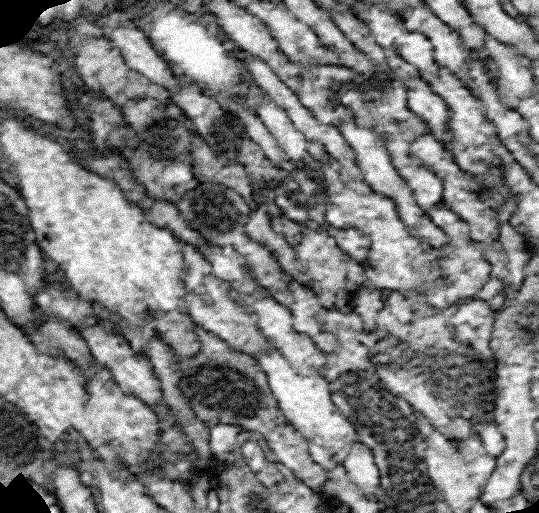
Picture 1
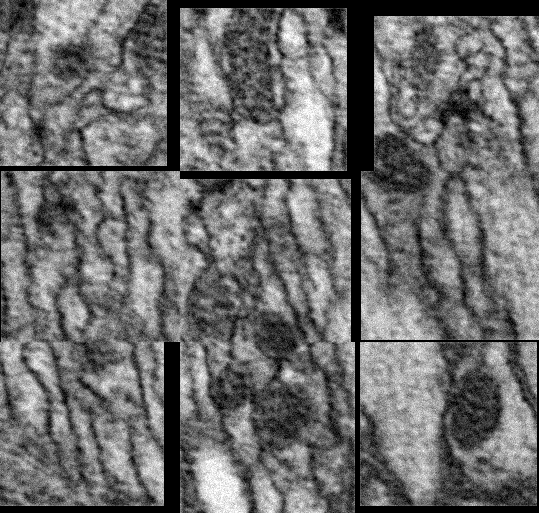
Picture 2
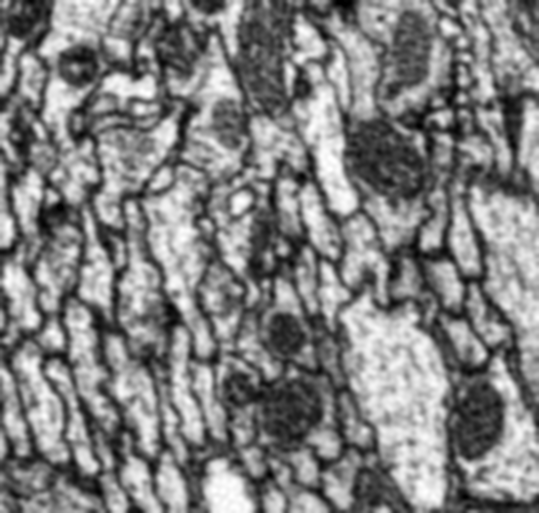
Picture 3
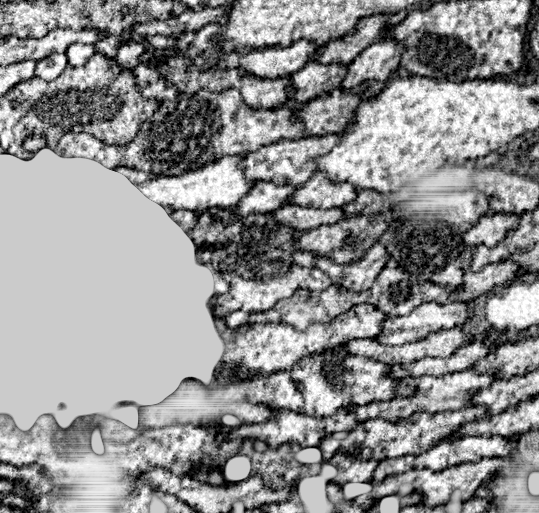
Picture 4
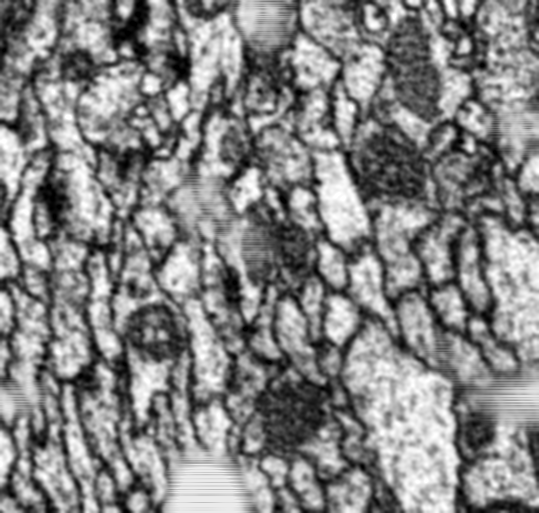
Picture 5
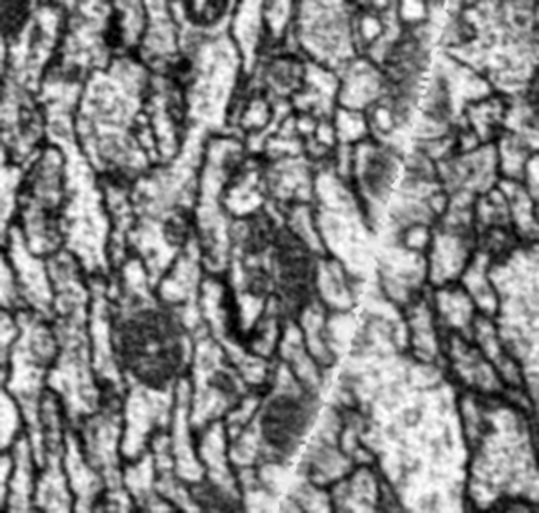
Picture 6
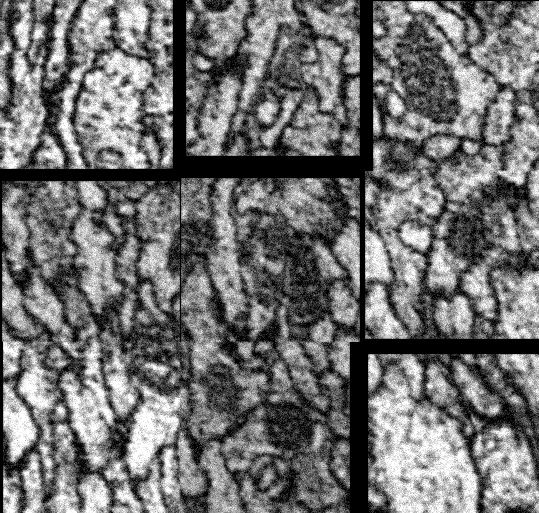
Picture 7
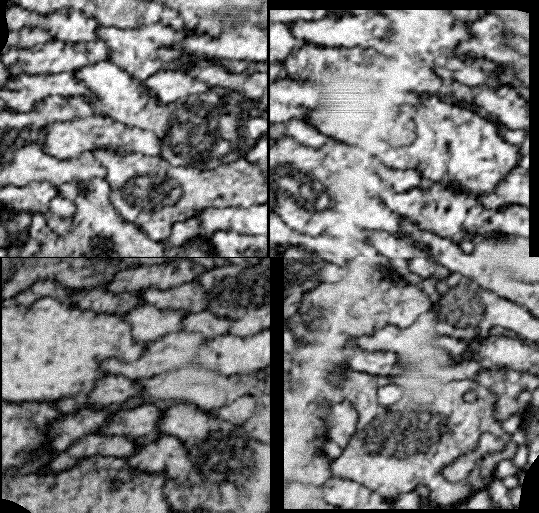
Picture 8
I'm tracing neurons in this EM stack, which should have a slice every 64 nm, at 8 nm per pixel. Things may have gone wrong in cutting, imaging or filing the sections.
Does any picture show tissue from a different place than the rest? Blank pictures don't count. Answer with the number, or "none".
none

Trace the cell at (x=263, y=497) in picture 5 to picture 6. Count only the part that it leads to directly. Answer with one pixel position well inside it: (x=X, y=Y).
(x=259, y=504)

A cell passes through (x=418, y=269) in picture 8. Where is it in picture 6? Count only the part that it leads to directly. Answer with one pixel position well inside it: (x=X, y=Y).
(x=257, y=113)

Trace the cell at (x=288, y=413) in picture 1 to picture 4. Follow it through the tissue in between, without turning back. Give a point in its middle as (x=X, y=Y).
(x=218, y=184)

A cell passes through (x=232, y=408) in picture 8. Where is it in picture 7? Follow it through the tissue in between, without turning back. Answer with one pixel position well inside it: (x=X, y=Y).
(x=418, y=236)

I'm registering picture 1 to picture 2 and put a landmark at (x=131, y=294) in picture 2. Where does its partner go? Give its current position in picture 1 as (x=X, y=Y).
(x=381, y=145)

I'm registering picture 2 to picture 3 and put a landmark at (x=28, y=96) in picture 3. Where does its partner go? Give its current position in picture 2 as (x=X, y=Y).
(x=15, y=91)

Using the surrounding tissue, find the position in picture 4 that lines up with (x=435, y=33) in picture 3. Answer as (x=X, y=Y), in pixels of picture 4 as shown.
(x=53, y=82)

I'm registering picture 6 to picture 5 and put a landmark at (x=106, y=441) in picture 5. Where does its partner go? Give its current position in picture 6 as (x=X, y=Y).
(x=103, y=449)

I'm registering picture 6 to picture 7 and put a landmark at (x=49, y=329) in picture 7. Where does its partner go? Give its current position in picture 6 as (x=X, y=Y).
(x=40, y=317)

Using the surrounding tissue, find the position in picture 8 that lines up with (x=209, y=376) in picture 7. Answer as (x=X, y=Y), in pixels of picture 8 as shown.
(x=171, y=183)

